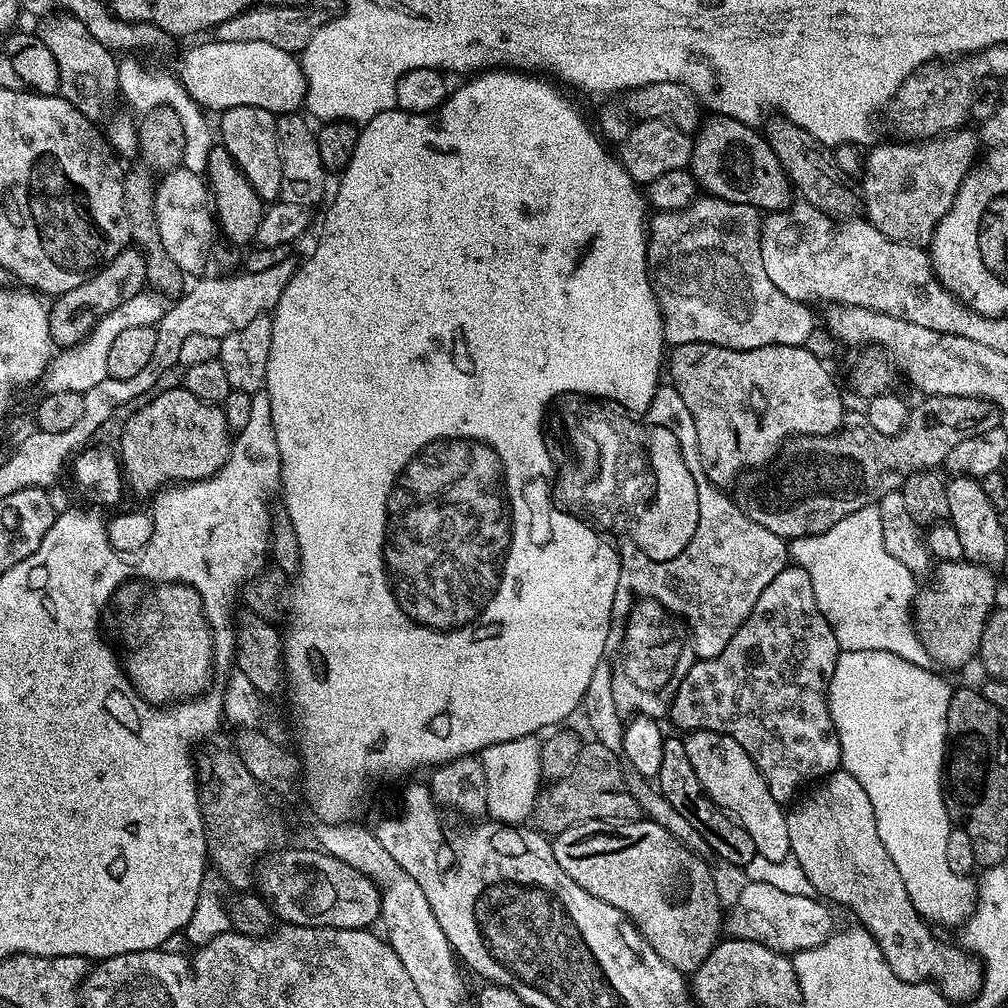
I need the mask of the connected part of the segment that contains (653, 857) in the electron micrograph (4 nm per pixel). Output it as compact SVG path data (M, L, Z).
M587 820L555 833L552 849L558 866L582 890L626 913L671 968L691 974L716 947L722 932L722 903L715 892L713 869L653 820Z

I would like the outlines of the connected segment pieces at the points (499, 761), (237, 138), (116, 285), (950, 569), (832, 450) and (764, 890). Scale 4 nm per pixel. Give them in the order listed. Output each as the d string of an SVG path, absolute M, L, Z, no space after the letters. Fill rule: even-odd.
M536 736L514 738L510 744L498 742L479 753L480 761L486 770L487 815L501 824L520 826L536 810L537 793L524 792L528 784L538 780L538 740Z
M246 104L223 109L219 116L219 139L224 148L230 150L234 162L238 162L242 174L246 174L246 178L250 178L250 186L254 186L254 190L259 194L261 200L279 201L282 186L282 158L276 133L276 116L266 111L265 108Z
M132 246L125 248L82 286L64 292L51 303L48 321L53 343L60 348L80 344L101 316L113 312L127 299L142 292L147 285L147 279L144 253Z
M971 559L946 560L935 569L936 581L929 588L921 587L917 591L914 601L914 623L916 632L920 635L920 641L928 651L929 661L933 665L944 668L964 668L971 660L977 659L980 651L980 639L984 624L988 616L997 607L996 580L993 569L987 564L978 564Z
M928 396L927 399L927 419L916 420L916 424L905 423L900 432L893 436L878 434L874 426L861 422L853 428L841 427L840 431L832 433L831 436L812 436L799 442L789 443L788 453L786 448L783 455L779 457L778 463L771 469L773 472L761 484L756 484L745 492L735 493L736 505L759 524L776 520L774 530L786 542L803 536L822 534L830 530L834 522L846 518L846 514L854 514L854 510L873 507L886 493L903 489L904 481L909 476L916 472L939 469L947 461L950 450L954 450L958 442L972 436L964 420L960 420L960 424L944 424L944 400L936 404L936 396Z
M748 880L738 900L727 909L726 932L729 937L753 940L775 952L795 954L831 938L834 931L831 910L823 899L816 896L786 894L786 890L778 890L778 886Z

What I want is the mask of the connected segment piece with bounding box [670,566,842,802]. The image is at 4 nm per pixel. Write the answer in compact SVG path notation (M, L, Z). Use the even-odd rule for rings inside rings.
M786 566L762 590L762 598L754 602L754 610L750 610L746 622L726 642L726 650L714 658L697 659L690 666L672 699L670 717L683 730L709 728L737 740L764 775L770 794L781 802L791 801L809 782L831 776L841 767L840 739L828 708L828 687L841 651L830 622L826 622L818 606L818 598L814 598L810 574Z

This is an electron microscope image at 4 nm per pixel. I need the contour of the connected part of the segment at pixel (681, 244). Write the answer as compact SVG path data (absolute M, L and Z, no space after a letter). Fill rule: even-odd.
M707 194L687 204L684 208L670 212L657 211L656 217L651 217L647 225L648 230L648 271L652 277L652 289L656 291L656 301L660 303L660 313L664 319L664 339L669 345L693 344L721 344L727 348L761 348L762 346L804 346L812 336L812 312L807 303L791 300L774 282L770 282L770 274L766 274L766 266L762 260L762 246L760 245L760 229L762 216L751 204L739 204L729 200L719 200L716 196Z

